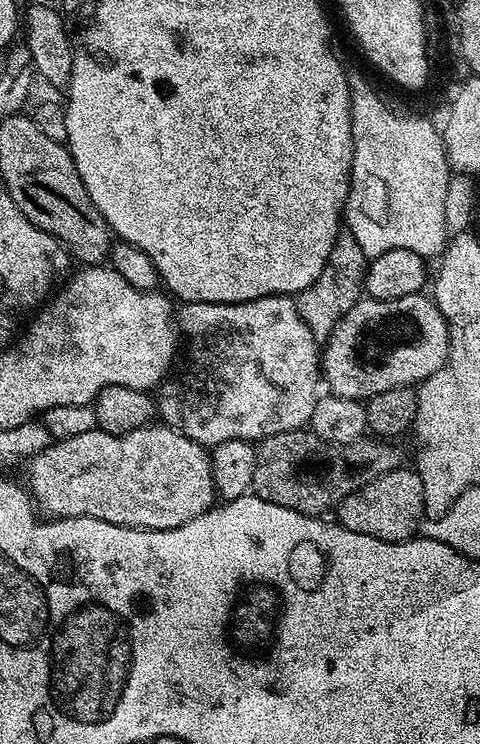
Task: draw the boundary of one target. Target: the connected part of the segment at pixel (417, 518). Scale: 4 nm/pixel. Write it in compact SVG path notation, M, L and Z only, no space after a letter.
M411 467L395 468L383 472L343 500L334 512L341 526L346 530L354 530L354 534L366 534L391 544L411 540L419 533L420 525L426 519L422 478Z

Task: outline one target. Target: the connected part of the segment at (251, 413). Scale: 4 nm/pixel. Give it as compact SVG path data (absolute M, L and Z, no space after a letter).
M263 296L241 304L188 302L181 308L178 332L188 339L188 365L177 376L169 375L154 396L159 419L167 427L211 450L231 440L259 442L274 434L294 432L311 421L318 399L316 387L322 384L322 348L310 334L310 326L302 322L292 296Z

